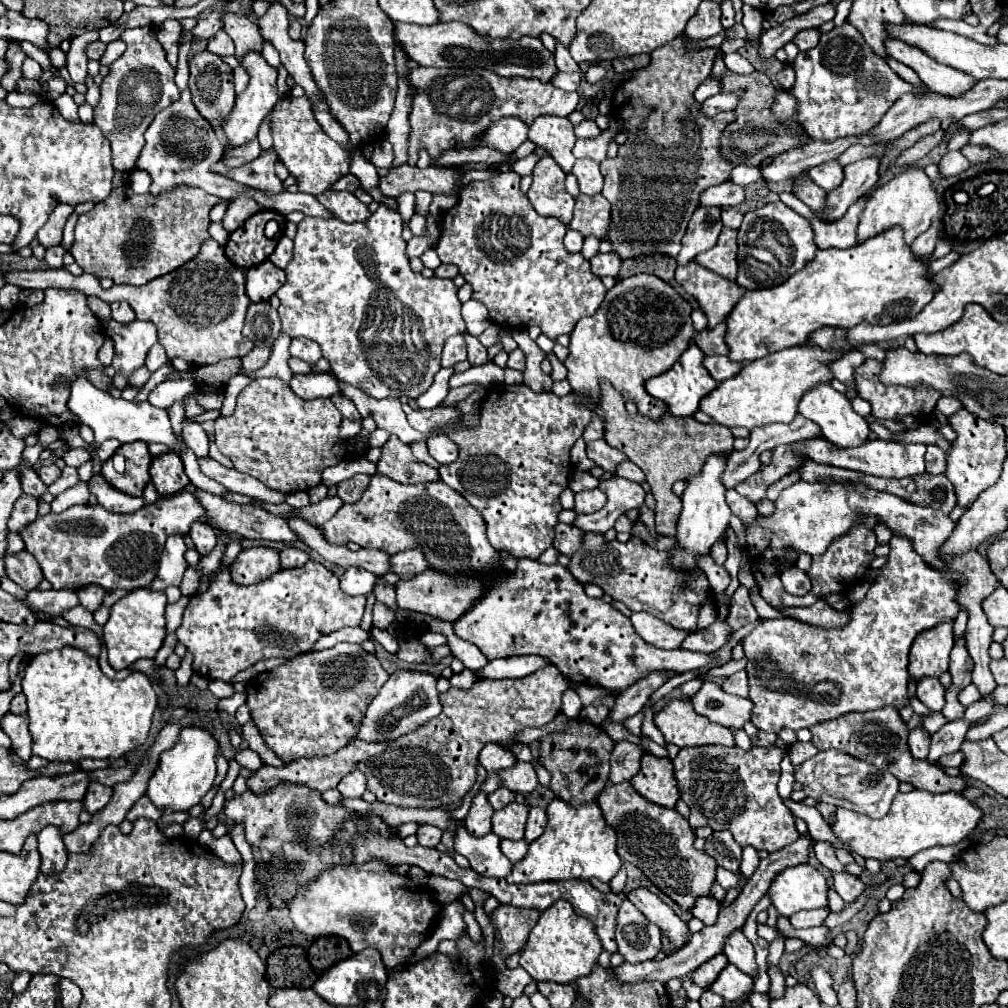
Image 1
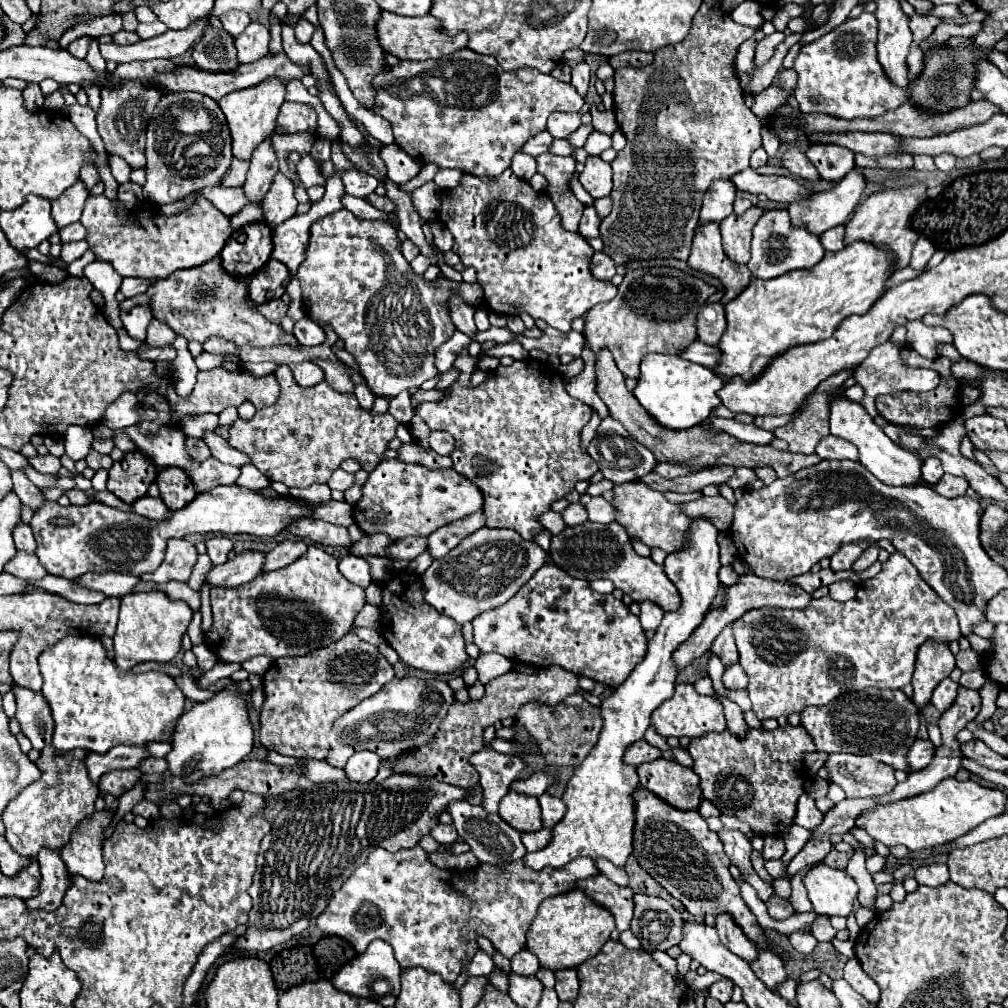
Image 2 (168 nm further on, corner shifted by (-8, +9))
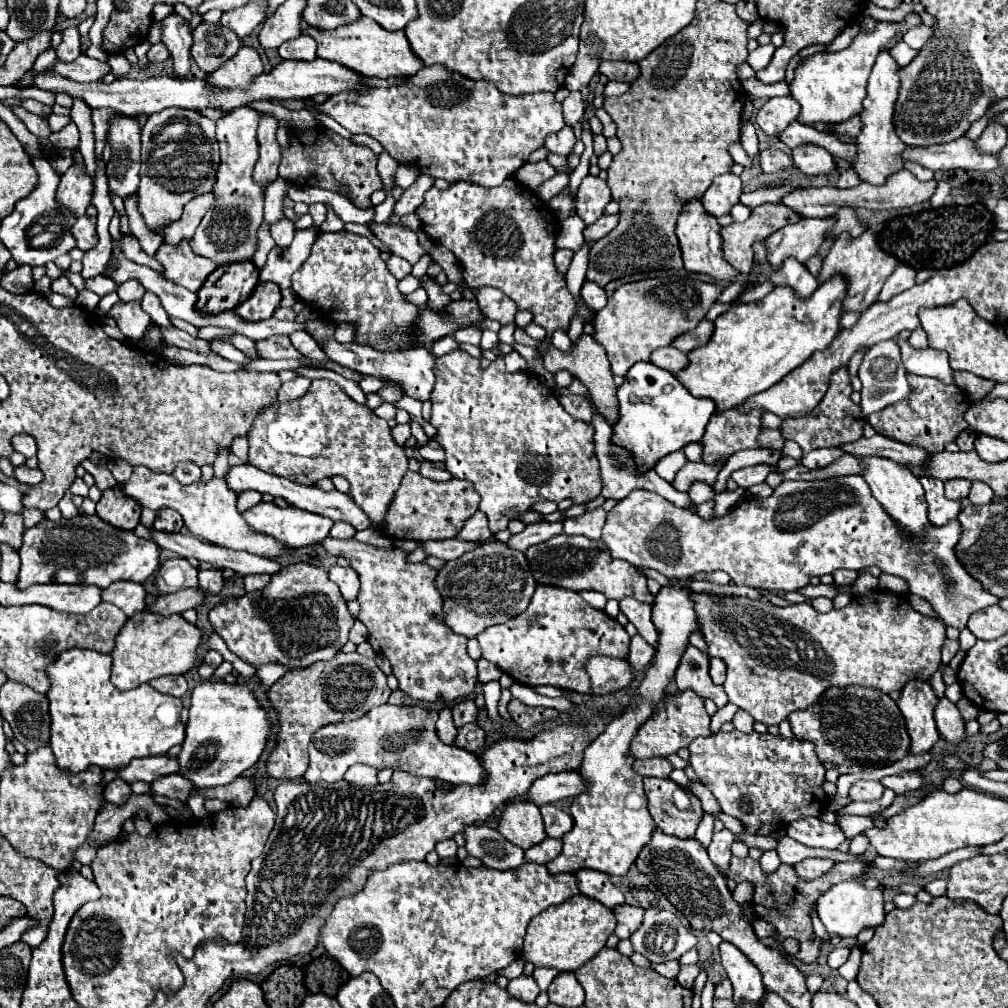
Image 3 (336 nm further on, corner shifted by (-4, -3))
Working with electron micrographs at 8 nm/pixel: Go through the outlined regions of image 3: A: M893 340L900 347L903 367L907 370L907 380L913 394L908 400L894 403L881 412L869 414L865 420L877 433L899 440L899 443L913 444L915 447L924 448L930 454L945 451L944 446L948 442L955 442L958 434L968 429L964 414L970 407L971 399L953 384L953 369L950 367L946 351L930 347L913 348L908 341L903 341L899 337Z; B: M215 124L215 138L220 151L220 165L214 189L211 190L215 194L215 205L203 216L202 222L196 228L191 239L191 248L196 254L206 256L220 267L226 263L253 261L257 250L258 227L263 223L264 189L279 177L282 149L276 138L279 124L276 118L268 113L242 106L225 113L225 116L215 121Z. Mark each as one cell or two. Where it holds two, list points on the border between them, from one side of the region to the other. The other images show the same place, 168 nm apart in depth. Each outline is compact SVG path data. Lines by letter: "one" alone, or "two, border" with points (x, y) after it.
A: two, border (907, 372), (931, 376), (944, 383), (952, 383)
B: two, border (263, 113), (257, 125), (258, 157), (252, 170), (253, 181), (263, 190)

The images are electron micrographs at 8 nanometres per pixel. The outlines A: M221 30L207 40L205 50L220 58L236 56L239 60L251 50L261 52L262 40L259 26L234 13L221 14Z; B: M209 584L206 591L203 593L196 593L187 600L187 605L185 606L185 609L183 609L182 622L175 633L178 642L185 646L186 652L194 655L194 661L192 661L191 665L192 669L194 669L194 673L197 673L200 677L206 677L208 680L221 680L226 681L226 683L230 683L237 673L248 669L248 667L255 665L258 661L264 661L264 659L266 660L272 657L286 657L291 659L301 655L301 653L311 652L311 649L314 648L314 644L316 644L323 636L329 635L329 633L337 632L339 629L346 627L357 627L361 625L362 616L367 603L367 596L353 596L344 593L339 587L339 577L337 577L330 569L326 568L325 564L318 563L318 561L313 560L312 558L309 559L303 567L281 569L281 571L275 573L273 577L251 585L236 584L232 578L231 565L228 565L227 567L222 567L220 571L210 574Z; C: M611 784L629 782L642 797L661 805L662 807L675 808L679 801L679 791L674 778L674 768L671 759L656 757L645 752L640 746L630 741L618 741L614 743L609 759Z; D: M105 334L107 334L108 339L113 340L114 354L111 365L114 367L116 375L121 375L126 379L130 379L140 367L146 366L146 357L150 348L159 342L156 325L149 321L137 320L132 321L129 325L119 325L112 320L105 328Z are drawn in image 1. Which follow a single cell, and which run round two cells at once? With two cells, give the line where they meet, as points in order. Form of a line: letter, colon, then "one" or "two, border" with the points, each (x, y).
A: two, border (221, 30), (233, 42), (235, 55)
B: one
C: two, border (644, 751), (639, 758), (639, 769), (629, 781)
D: one

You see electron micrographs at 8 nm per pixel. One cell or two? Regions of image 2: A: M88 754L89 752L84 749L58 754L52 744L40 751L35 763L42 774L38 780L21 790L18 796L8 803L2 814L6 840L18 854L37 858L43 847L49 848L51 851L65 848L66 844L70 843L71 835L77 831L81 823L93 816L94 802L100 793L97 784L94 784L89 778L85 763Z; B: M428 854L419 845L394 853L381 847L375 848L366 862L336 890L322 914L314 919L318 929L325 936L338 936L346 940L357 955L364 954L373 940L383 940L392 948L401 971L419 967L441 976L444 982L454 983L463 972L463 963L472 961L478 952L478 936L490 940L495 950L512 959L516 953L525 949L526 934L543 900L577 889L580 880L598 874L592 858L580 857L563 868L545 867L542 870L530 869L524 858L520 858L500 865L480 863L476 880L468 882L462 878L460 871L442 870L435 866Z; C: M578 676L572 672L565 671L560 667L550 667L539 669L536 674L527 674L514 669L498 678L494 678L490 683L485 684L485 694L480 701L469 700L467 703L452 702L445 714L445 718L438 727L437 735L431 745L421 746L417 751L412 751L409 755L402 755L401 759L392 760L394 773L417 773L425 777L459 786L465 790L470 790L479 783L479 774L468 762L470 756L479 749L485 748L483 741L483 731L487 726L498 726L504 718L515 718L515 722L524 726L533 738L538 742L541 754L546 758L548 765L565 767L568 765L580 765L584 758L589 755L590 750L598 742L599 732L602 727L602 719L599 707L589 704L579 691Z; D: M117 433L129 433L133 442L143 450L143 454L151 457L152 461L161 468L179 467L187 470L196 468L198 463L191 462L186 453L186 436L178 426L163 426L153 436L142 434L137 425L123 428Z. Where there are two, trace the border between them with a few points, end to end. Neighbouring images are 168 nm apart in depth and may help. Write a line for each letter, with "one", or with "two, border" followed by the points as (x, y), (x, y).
A: one
B: one
C: two, border (577, 693), (567, 695), (554, 705), (532, 699), (524, 703), (517, 710), (515, 717)
D: one

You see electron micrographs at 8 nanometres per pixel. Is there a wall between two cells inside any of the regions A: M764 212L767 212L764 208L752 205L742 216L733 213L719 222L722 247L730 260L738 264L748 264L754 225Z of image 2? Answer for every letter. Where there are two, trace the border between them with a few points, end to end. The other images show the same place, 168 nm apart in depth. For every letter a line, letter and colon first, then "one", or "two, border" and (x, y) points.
A: one

